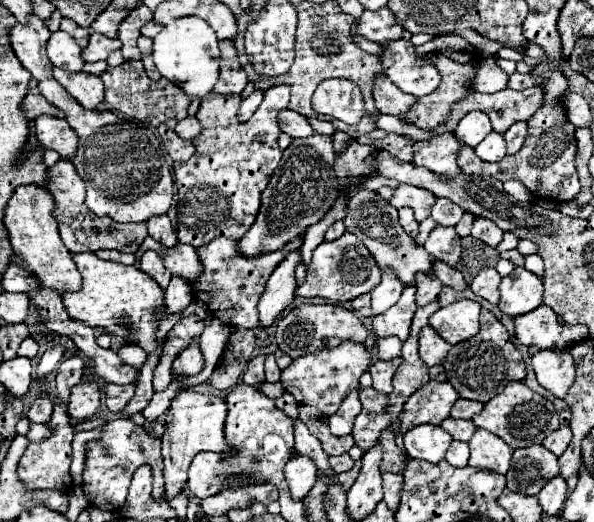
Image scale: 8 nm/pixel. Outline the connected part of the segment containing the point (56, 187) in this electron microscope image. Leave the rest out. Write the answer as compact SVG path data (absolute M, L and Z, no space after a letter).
M59 159L57 165L47 167L47 191L55 199L55 219L59 223L59 233L65 247L71 253L81 251L99 251L99 249L117 249L123 253L137 253L141 243L147 237L145 223L115 223L109 217L95 217L85 205L85 183L77 175L69 159Z

